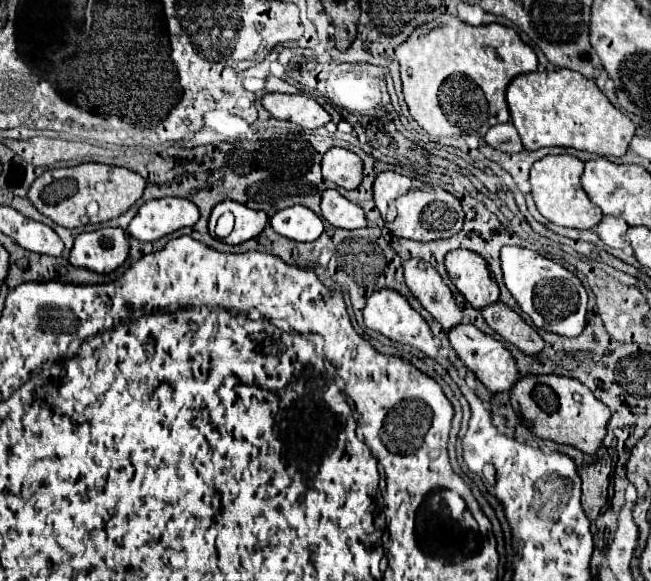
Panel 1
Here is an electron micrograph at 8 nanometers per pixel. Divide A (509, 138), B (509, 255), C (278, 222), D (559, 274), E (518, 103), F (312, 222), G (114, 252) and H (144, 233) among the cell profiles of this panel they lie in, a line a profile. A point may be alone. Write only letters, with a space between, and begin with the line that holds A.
A
B D
C F
E
G
H

